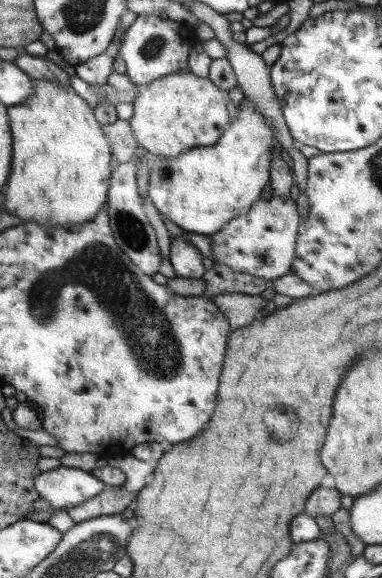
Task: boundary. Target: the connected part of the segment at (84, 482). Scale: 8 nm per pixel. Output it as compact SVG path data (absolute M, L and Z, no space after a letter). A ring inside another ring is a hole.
M60 466L42 471L34 478L38 496L53 509L68 509L100 495L108 486L82 469Z

